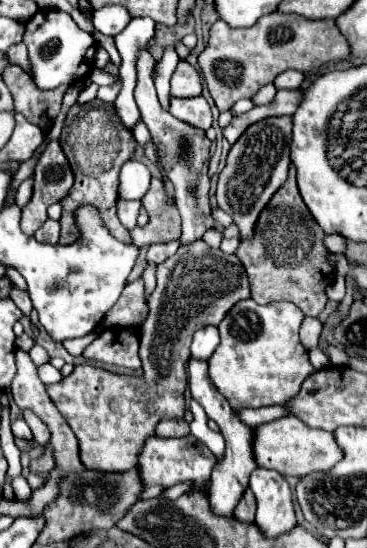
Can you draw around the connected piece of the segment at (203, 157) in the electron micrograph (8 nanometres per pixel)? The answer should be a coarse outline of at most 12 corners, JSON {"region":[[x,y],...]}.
{"region":[[138,58],[134,90],[158,164],[174,184],[180,246],[220,230],[208,196],[210,140],[170,116]]}

